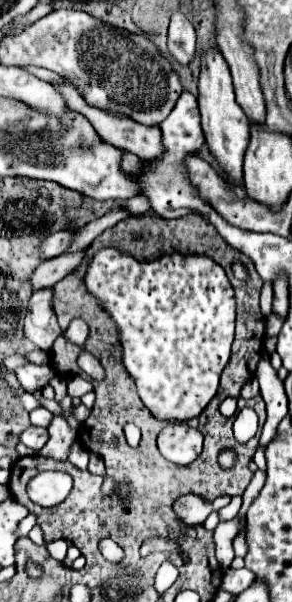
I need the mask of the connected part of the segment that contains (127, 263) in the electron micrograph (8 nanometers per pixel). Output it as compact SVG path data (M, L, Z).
M102 247L94 253L88 265L84 285L116 323L122 363L134 379L138 395L150 413L162 421L188 421L198 417L218 391L220 373L230 359L230 347L234 341L236 297L224 269L204 255L170 253L154 261L140 263L130 253L114 247Z

